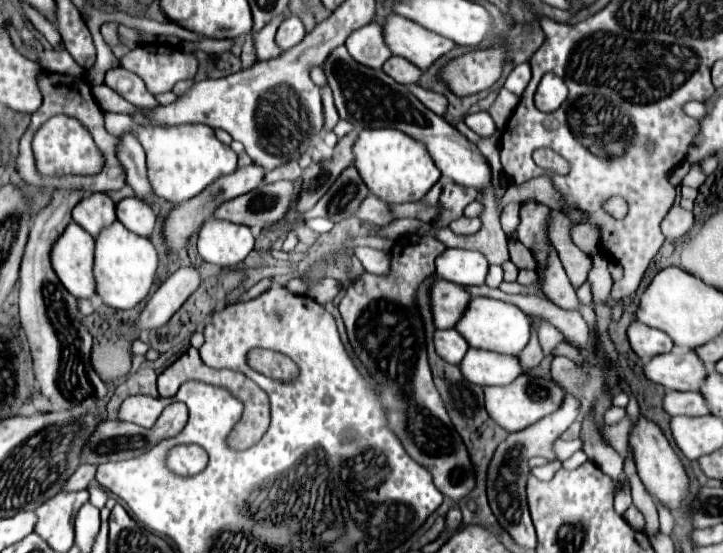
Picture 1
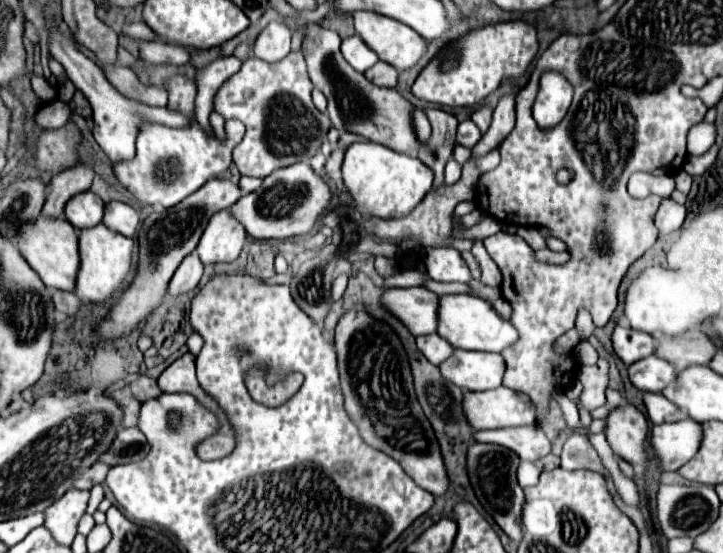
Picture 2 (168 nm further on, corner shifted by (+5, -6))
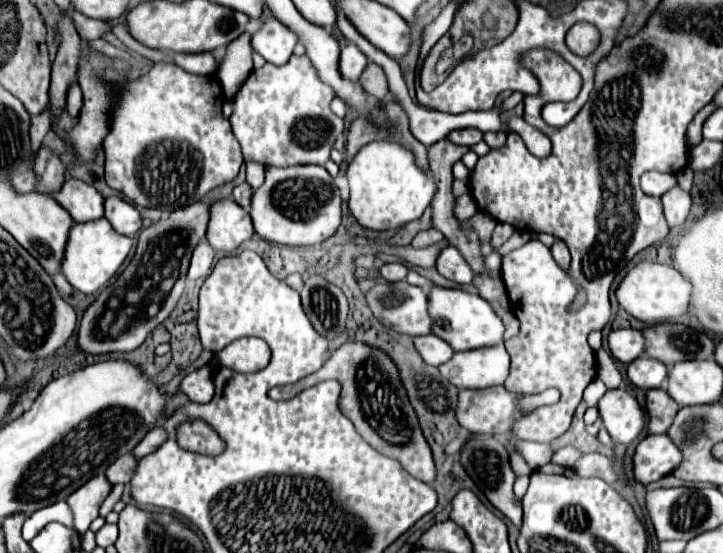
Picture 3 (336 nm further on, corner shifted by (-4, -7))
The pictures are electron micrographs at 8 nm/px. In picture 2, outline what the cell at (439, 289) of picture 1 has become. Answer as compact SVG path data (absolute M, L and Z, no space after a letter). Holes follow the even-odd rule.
M390 288L382 296L384 306L398 316L414 336L434 334L438 330L440 296L420 288Z

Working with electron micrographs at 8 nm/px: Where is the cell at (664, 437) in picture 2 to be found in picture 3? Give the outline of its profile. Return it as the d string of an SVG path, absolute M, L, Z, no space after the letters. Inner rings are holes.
M649 435L635 447L633 477L637 483L649 485L679 467L681 459L681 451L667 435Z

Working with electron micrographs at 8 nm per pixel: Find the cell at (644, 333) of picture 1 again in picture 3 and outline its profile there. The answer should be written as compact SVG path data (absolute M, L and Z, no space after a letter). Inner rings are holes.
M617 329L611 331L607 337L611 355L621 363L631 363L633 359L641 357L645 351L645 339L641 331L635 329Z

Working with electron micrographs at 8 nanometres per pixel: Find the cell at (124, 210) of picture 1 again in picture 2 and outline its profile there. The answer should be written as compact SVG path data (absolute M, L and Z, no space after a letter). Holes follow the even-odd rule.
M108 202L104 208L104 220L110 230L122 234L122 236L134 236L140 224L140 214L132 206L124 202Z

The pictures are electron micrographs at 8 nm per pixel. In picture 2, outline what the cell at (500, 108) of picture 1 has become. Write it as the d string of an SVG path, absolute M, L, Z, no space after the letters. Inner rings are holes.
M482 106L482 108L478 108L478 110L472 114L474 124L476 124L482 132L488 130L488 126L490 126L490 122L492 122L492 112L494 112L492 106Z

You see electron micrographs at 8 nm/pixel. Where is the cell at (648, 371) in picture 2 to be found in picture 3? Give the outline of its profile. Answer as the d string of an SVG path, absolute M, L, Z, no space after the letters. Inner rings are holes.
M639 357L627 365L629 381L639 389L655 389L663 387L667 379L667 367L651 357Z

